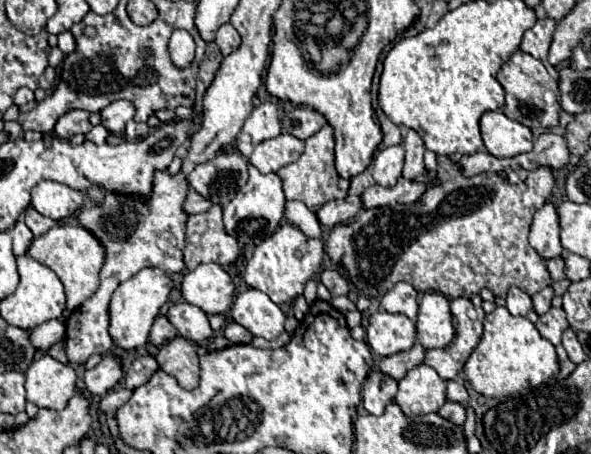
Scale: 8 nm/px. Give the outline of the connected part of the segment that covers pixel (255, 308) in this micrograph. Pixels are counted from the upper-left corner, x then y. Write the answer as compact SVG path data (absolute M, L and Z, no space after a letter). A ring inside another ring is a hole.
M247 289L245 293L237 295L231 307L231 317L253 335L265 339L277 339L283 333L283 311L257 289Z

